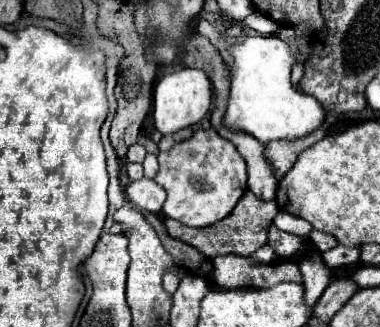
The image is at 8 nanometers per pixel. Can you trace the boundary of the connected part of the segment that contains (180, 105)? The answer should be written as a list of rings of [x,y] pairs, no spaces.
[[[182,68],[164,74],[154,88],[154,126],[160,134],[174,134],[200,122],[210,108],[210,80],[202,70]]]

